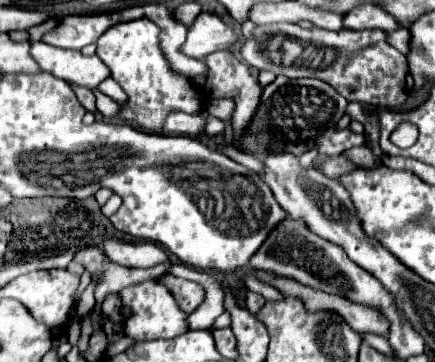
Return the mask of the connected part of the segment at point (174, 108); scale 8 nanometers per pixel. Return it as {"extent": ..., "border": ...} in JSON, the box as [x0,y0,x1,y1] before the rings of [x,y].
{"extent":[97,18,205,132],"border":[[[149,18],[123,22],[109,28],[97,40],[97,56],[111,70],[111,78],[125,90],[127,102],[121,104],[117,118],[135,122],[145,132],[161,132],[171,112],[199,114],[205,108],[205,94],[193,80],[177,74],[161,50],[161,28]]]}

